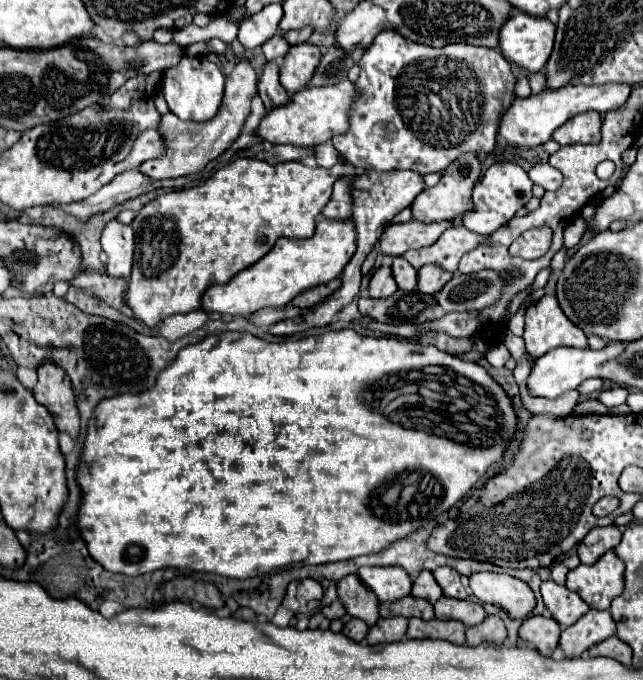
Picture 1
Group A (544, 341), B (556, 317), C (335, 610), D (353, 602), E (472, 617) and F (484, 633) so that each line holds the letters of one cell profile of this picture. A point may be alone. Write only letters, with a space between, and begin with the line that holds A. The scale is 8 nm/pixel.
A B
C
D
E
F

